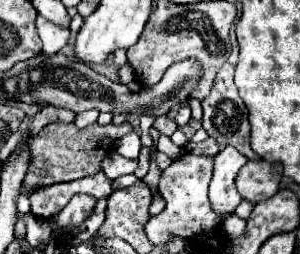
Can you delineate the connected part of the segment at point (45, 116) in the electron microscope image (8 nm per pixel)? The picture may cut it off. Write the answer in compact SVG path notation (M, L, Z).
M42 106L40 110L38 110L38 114L32 118L32 122L30 122L30 130L28 130L28 140L32 140L46 124L50 124L50 122L72 122L76 118L76 114L74 112L70 112L70 110L64 110L64 108L56 108L56 106Z

